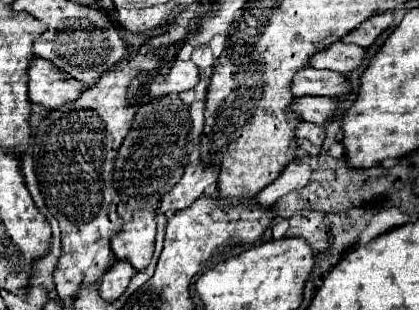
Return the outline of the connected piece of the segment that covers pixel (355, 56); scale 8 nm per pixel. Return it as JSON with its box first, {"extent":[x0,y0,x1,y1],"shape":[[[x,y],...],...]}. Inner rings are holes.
{"extent":[309,41,365,73],"shape":[[[337,41],[331,47],[315,53],[309,65],[313,65],[315,69],[331,69],[337,73],[349,73],[361,65],[363,55],[365,55],[363,47]]]}

